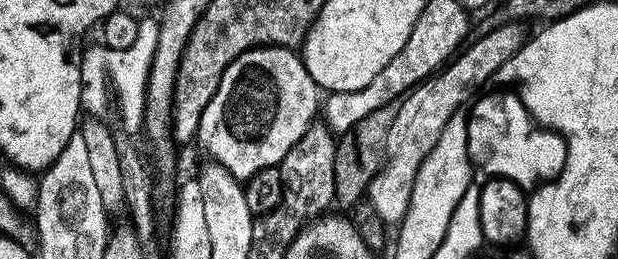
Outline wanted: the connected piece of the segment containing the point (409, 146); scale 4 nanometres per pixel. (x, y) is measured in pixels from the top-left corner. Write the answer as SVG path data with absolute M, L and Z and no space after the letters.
M514 23L493 33L485 33L482 41L475 42L473 46L470 44L452 64L440 70L424 85L417 86L400 102L401 110L390 123L389 134L385 137L385 153L389 158L381 174L370 183L367 198L374 214L381 217L387 226L397 227L404 221L411 207L415 179L427 155L431 155L439 139L443 139L447 123L451 123L451 119L455 119L455 115L462 112L485 89L484 85L488 86L493 76L524 47L527 34L521 29L524 28Z

